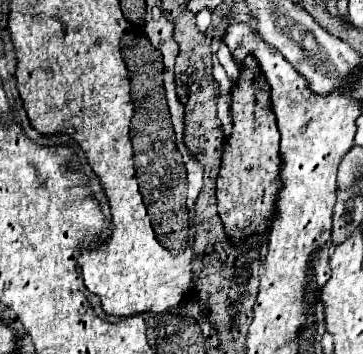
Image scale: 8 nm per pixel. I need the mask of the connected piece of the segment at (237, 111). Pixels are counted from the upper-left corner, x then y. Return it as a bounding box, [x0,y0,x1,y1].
[217,56,279,242]

